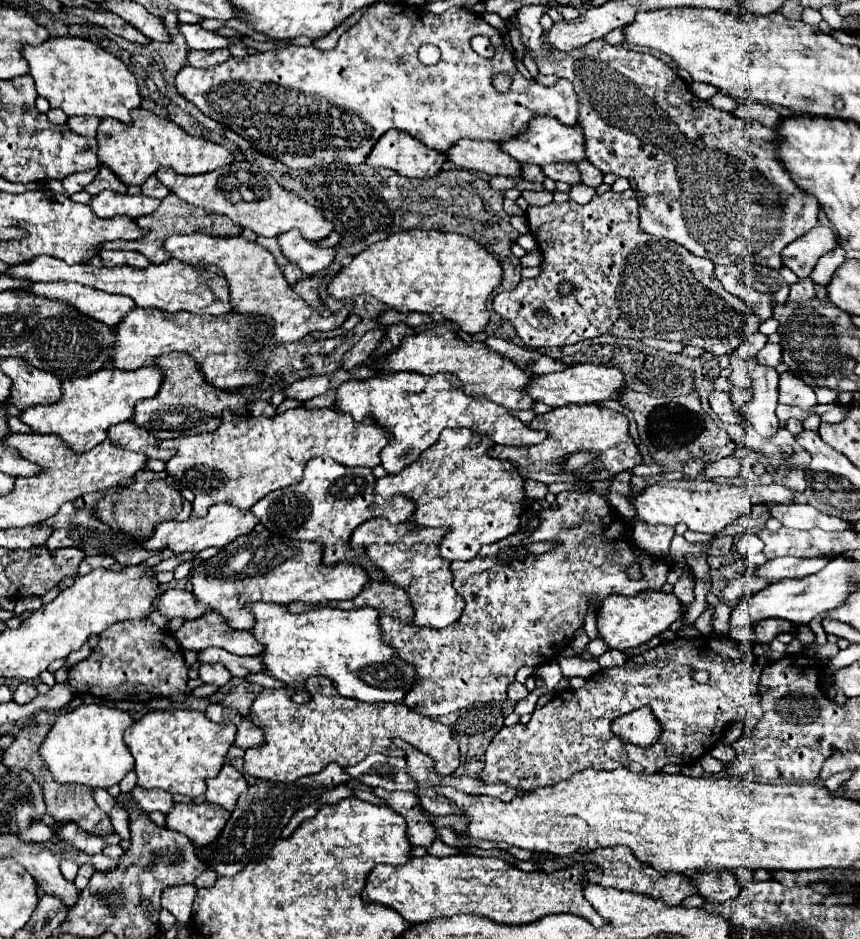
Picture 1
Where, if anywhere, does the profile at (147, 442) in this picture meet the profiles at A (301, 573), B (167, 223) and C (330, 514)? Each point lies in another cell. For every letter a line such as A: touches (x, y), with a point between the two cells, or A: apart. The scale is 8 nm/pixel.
A: apart
B: apart
C: apart

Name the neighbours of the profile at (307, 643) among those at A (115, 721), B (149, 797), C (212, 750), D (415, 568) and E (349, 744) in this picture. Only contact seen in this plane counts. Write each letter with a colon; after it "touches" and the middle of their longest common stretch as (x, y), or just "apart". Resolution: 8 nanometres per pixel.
A: apart
B: apart
C: apart
D: apart
E: touches (366, 701)

